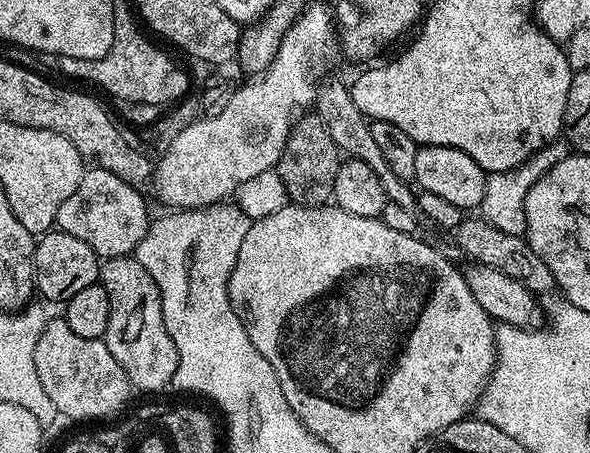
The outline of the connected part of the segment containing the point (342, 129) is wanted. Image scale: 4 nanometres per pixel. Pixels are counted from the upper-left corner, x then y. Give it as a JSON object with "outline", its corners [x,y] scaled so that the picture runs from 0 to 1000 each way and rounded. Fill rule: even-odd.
{"outline":[[[549,181],[542,190],[539,208],[534,210],[531,245],[551,272],[559,300],[564,302],[564,311],[583,344],[619,355],[619,364],[625,364],[625,373],[632,373],[632,382],[639,382],[639,400],[646,400],[646,417],[661,446],[680,453],[686,461],[698,461],[705,455],[707,430],[698,406],[692,397],[673,391],[673,382],[666,382],[666,373],[659,373],[659,355],[653,355],[646,329],[639,322],[639,309],[632,305],[629,272],[622,256],[612,249],[612,241],[605,241],[605,232],[598,232],[595,196],[586,181],[583,185]]]}

